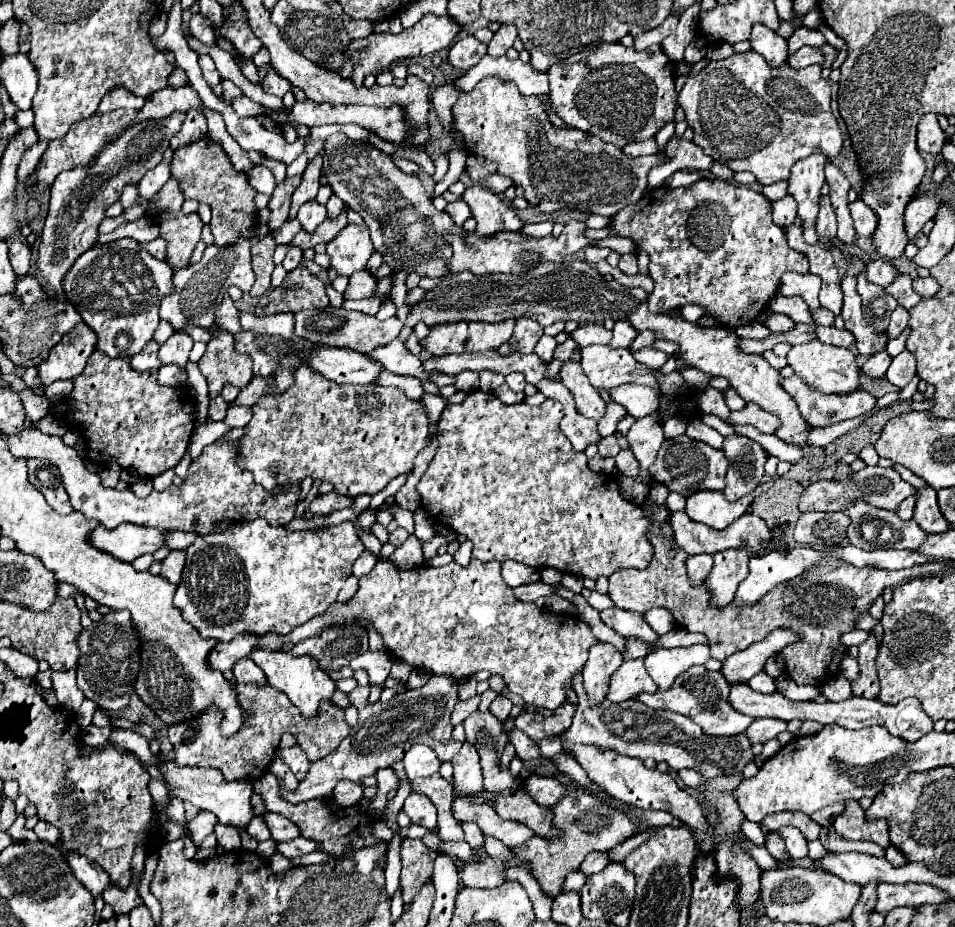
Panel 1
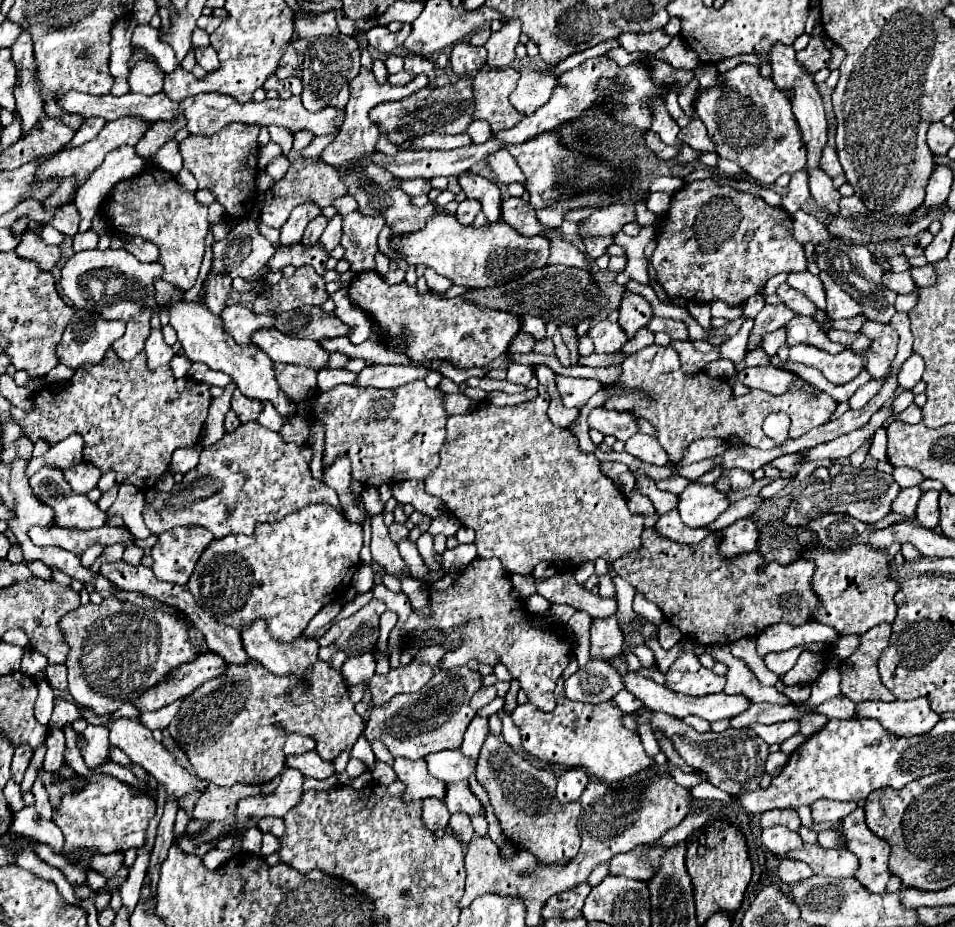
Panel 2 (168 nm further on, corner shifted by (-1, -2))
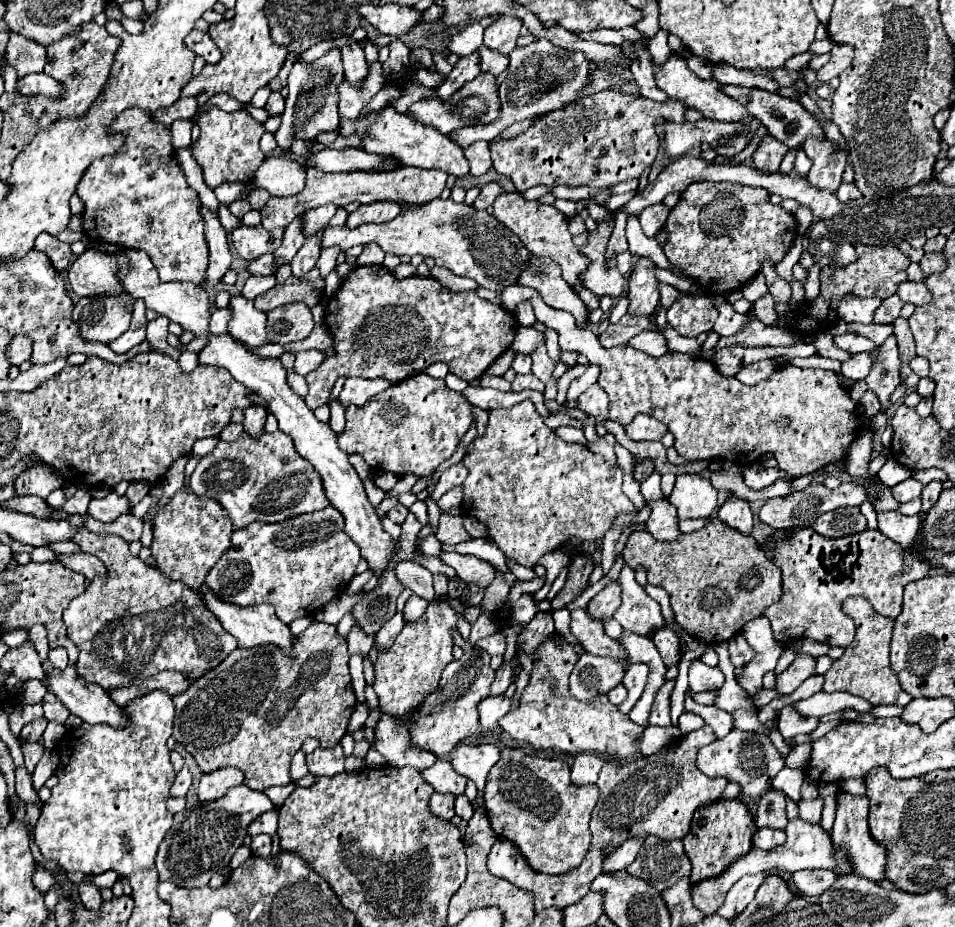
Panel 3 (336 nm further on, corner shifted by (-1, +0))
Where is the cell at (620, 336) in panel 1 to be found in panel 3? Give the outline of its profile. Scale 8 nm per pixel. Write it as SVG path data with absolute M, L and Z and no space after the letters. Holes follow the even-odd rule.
M642 257L628 277L628 315L632 317L650 315L658 305L660 293L654 267L656 265L648 257Z

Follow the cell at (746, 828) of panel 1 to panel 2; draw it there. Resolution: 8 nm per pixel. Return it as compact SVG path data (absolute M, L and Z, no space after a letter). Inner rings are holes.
M703 782L692 789L692 796L697 799L709 799L709 800L720 800L730 801L732 798L728 793L714 787L709 782Z

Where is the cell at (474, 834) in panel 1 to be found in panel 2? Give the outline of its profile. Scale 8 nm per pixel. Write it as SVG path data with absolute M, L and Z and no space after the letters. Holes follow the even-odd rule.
M454 813L454 815L450 817L448 827L454 831L454 835L456 835L462 843L468 843L468 841L472 839L472 835L474 835L474 827L472 827L472 823L470 823L470 817L464 815L464 813Z

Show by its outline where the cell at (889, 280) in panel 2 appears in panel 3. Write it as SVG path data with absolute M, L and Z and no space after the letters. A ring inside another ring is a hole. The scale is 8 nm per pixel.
M904 281L898 285L896 295L904 301L904 303L914 303L914 305L926 305L930 301L930 291L926 289L926 285L920 281Z

